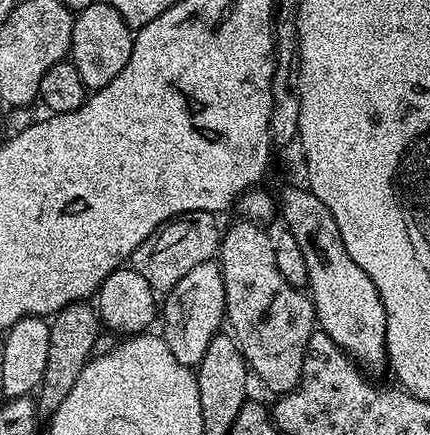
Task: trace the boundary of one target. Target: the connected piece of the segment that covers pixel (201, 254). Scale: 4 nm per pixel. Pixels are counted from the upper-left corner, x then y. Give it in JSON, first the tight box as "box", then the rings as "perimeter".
{"box":[130,212,222,294],"perimeter":[[[183,212],[181,216],[172,217],[167,224],[157,228],[154,234],[150,234],[150,238],[146,238],[146,242],[142,242],[138,250],[134,250],[130,261],[131,268],[142,274],[157,294],[167,294],[190,270],[193,270],[194,266],[213,259],[219,253],[222,228],[221,225],[216,225],[216,220],[217,217],[211,212]]]}

